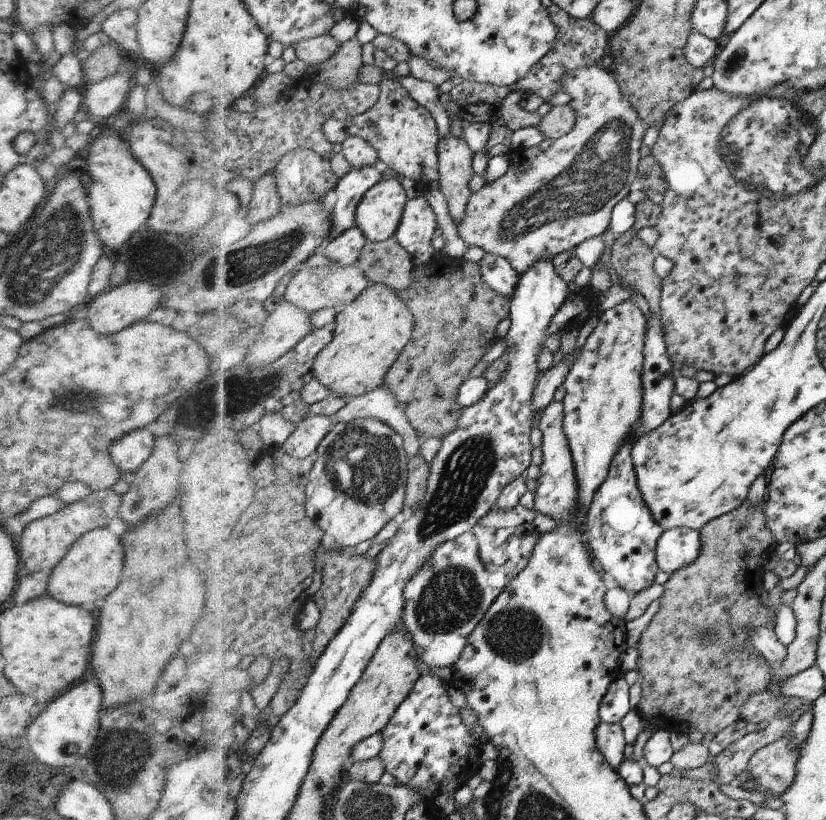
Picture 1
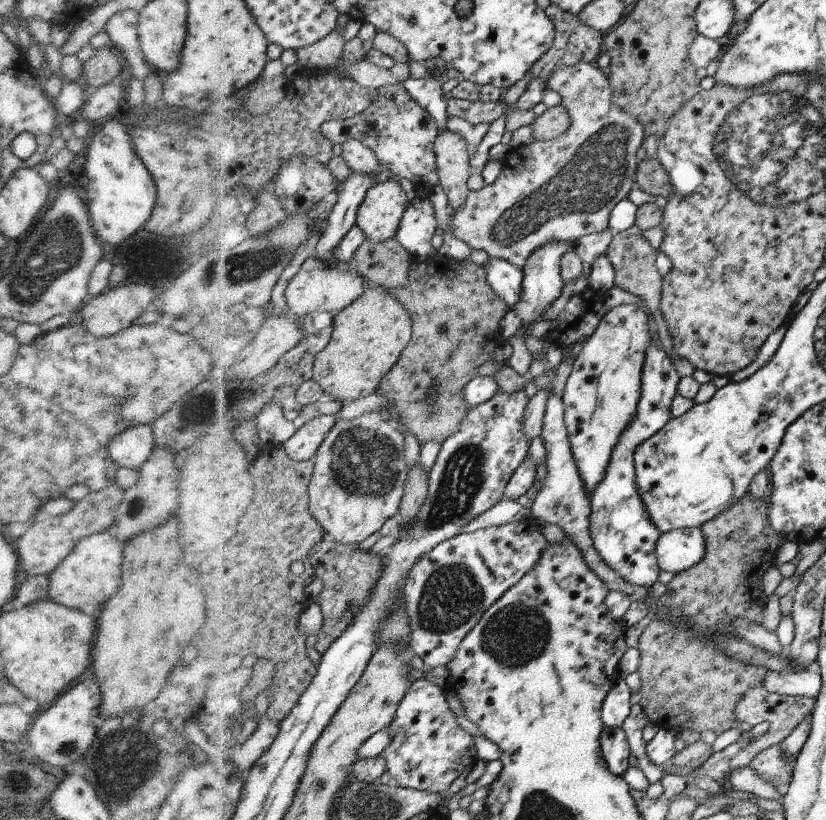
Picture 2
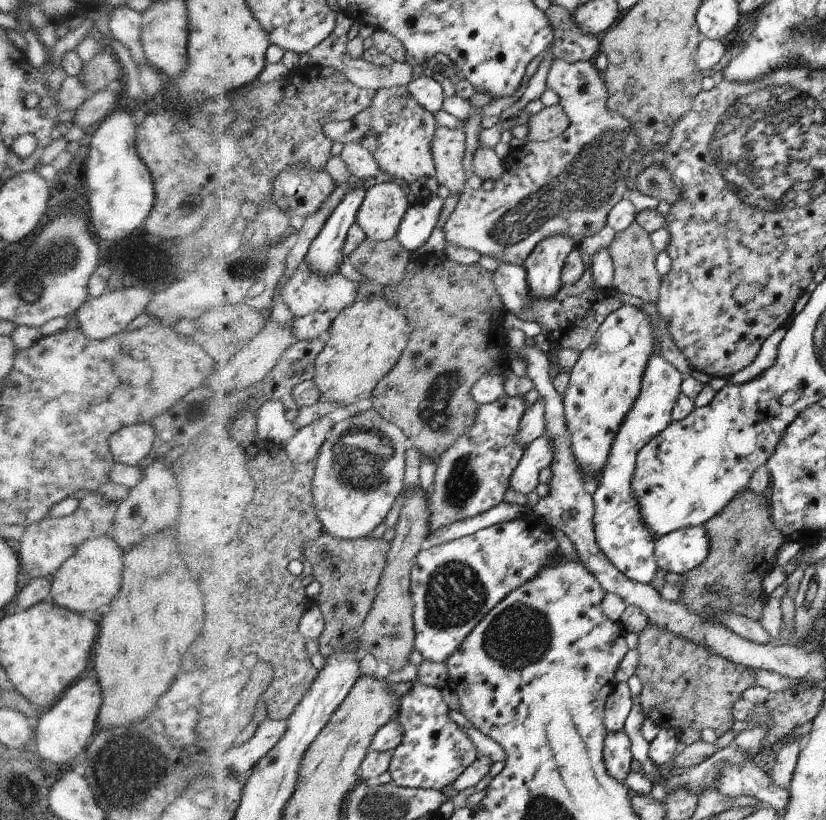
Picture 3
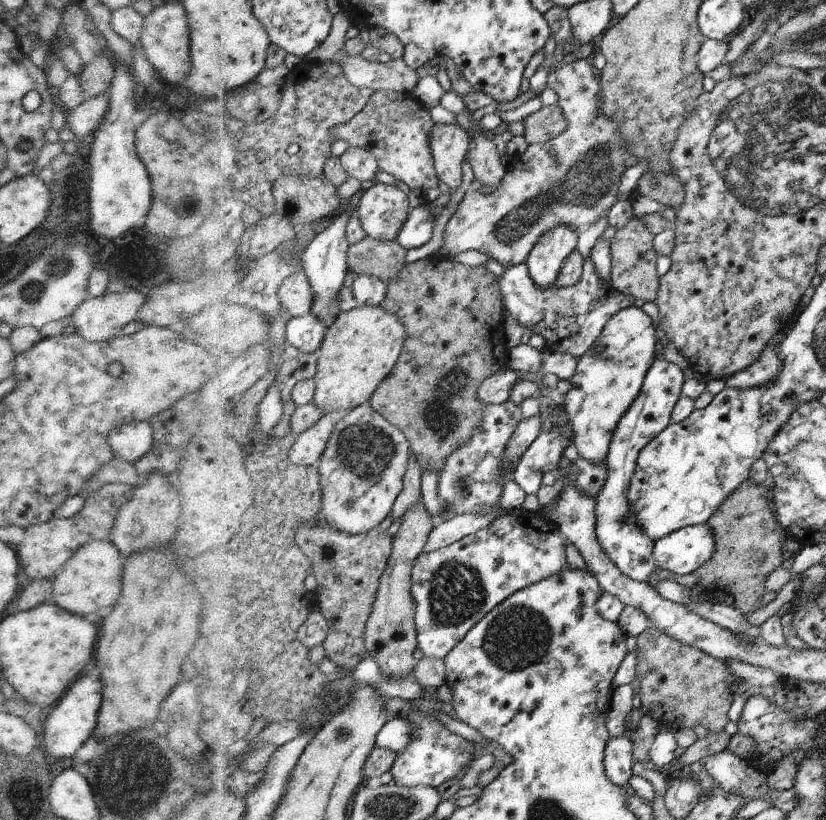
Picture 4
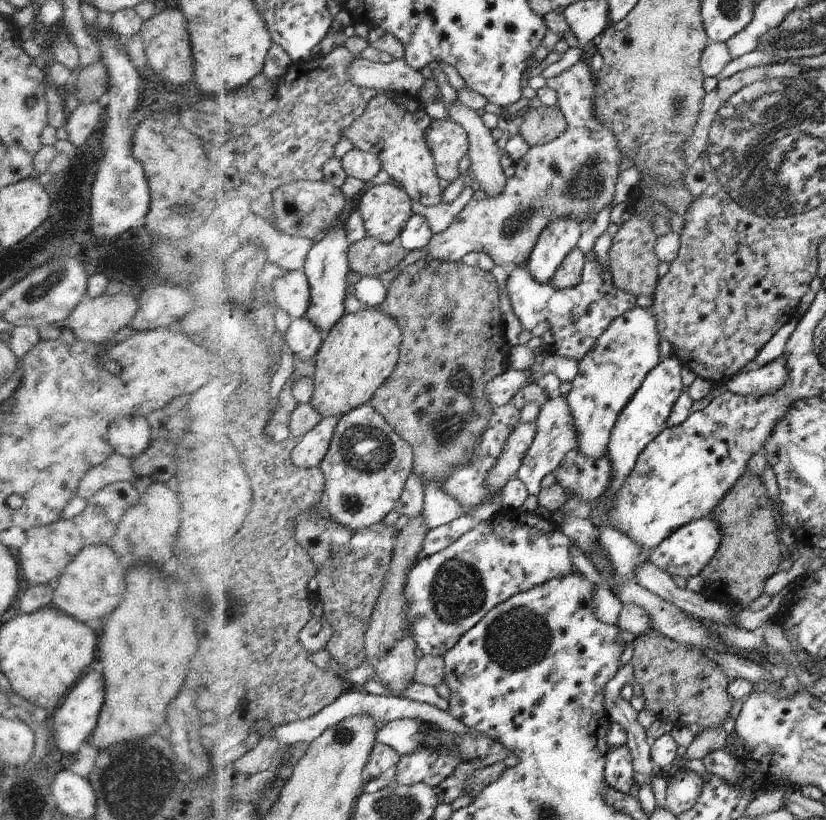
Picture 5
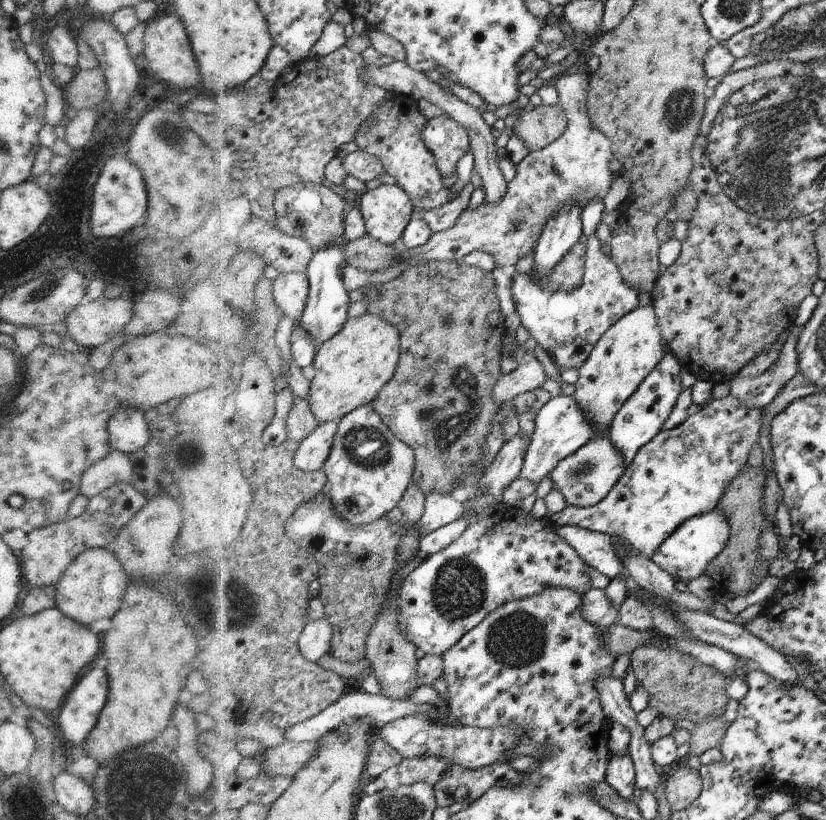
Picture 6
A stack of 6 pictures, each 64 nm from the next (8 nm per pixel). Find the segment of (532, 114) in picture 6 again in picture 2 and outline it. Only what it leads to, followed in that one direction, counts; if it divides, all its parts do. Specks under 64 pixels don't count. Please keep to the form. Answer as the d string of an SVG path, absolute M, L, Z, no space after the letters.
M556 105L538 115L531 124L532 134L536 141L549 141L564 134L570 126L571 118L567 108Z

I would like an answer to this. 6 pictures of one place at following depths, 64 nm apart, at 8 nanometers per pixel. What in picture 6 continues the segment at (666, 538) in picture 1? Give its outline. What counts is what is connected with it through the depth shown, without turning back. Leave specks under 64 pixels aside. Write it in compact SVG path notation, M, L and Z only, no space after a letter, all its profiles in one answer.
M712 508L708 512L692 516L678 526L675 533L656 550L655 554L652 554L650 559L666 570L676 582L689 583L694 578L704 575L711 562L715 561L716 556L724 550L724 546L727 546L729 531L730 526L726 516L718 508Z

